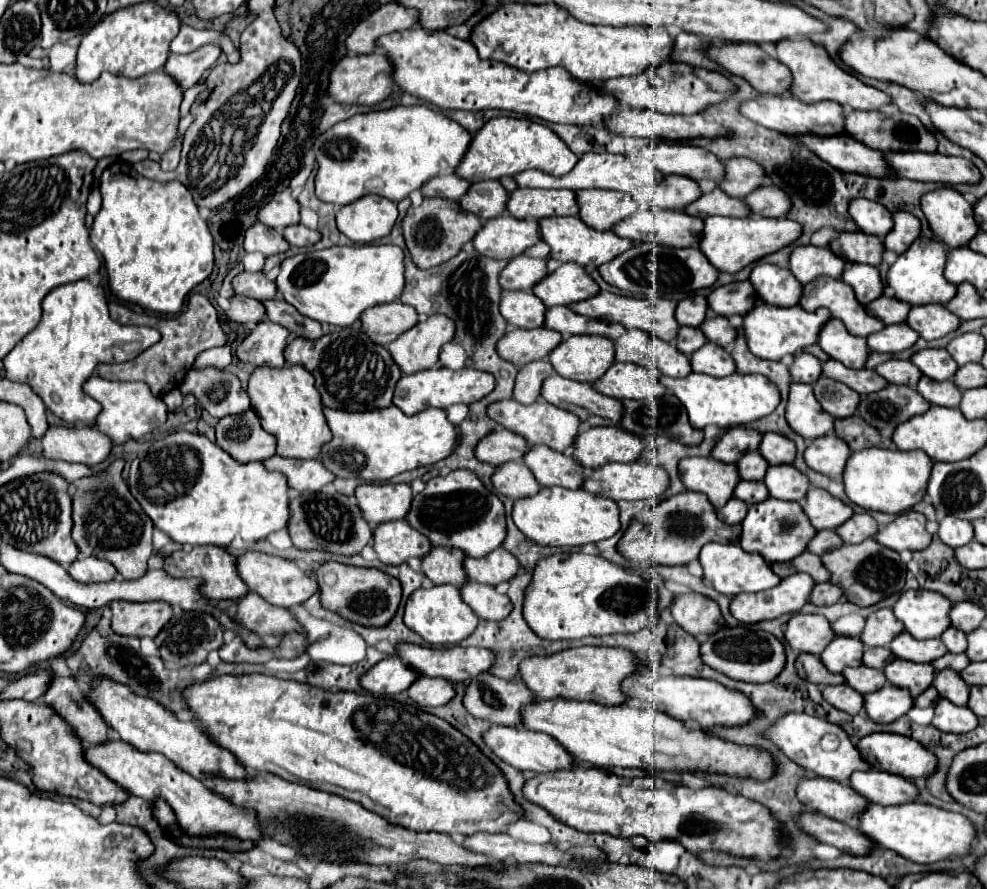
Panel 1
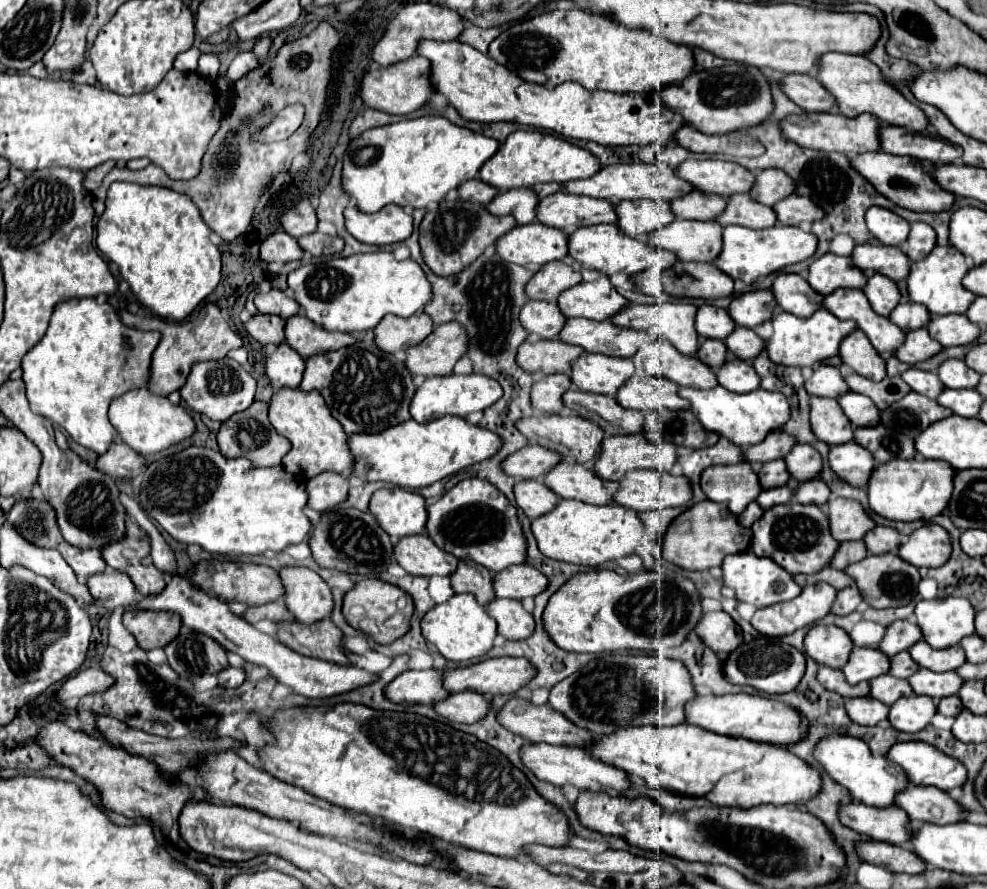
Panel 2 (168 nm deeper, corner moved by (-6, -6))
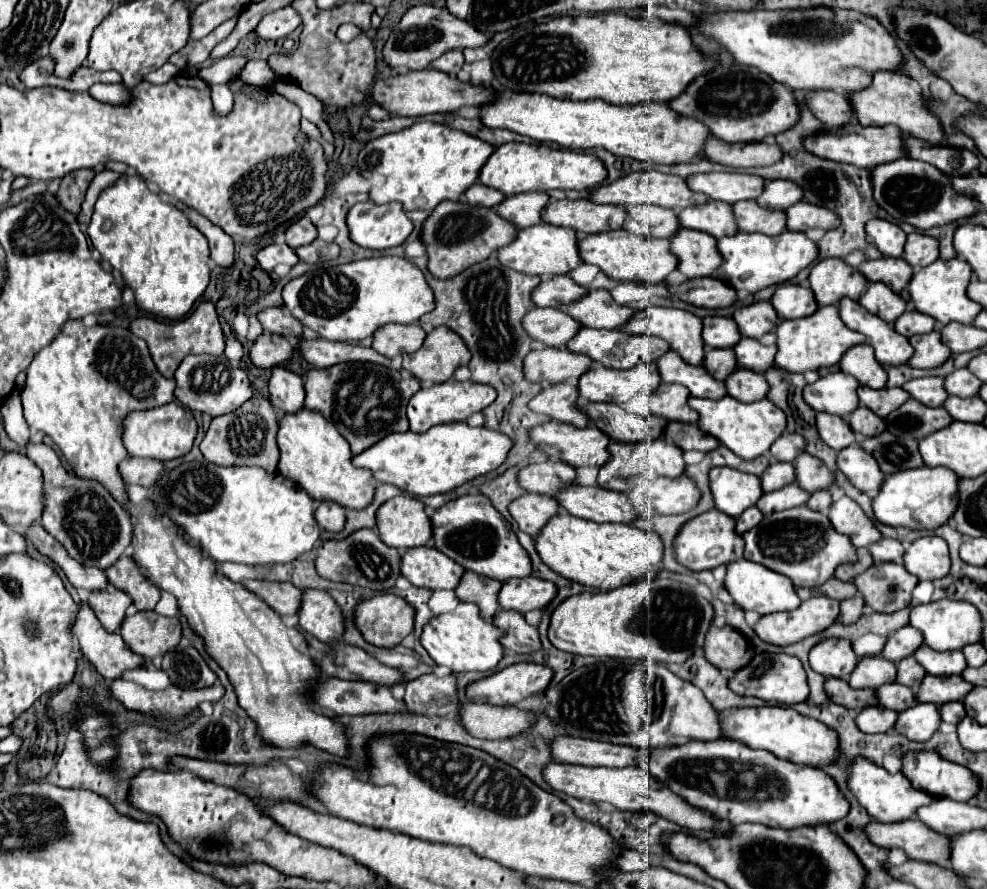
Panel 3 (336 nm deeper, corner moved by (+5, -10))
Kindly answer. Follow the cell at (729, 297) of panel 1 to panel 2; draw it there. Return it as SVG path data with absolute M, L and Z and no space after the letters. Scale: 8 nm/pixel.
M752 290L734 296L728 306L728 314L738 326L754 328L756 324L770 320L774 308L776 308L776 300L770 290Z

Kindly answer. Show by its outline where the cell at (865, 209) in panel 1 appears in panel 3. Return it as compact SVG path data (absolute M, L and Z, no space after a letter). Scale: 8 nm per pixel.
M875 218L867 222L865 230L875 240L875 246L881 250L883 256L891 256L891 258L903 256L903 246L905 246L907 236L897 224Z

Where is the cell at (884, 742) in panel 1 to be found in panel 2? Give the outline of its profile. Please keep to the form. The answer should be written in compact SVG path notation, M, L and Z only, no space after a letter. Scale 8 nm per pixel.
M898 742L890 748L890 752L886 756L906 772L910 784L936 786L936 788L948 792L952 788L960 788L966 780L966 768L958 760L952 760L950 756L938 752L938 748L934 748L926 742Z

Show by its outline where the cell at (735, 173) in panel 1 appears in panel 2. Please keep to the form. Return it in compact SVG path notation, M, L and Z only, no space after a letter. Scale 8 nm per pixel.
M766 168L756 174L754 188L750 188L748 194L756 202L772 206L774 202L790 196L792 192L794 192L794 180L786 176L786 172L776 168Z

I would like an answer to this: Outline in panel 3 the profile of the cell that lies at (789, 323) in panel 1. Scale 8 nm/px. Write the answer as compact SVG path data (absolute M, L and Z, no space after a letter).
M821 306L813 316L799 318L799 320L783 320L779 322L777 330L777 356L775 364L789 372L807 372L807 370L819 370L829 368L841 362L843 354L857 344L867 342L867 338L843 324L839 320L839 308L835 306Z

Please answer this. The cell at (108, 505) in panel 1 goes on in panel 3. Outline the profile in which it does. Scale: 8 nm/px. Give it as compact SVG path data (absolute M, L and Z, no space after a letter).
M123 556L111 568L107 568L105 574L109 584L131 596L137 610L153 610L161 598L161 592L139 572L139 566L129 556Z

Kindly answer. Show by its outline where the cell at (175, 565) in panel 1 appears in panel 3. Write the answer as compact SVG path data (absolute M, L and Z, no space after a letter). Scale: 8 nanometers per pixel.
M247 580L245 588L263 598L281 616L297 616L301 608L301 590L289 582Z

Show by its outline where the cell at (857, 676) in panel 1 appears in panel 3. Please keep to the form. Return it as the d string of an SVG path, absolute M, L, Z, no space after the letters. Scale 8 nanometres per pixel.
M885 684L881 688L877 688L877 696L881 700L881 706L895 710L895 712L903 712L903 708L911 708L915 702L915 692L903 684Z

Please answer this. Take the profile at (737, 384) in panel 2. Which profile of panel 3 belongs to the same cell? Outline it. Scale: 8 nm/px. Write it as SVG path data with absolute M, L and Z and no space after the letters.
M737 368L727 380L727 394L741 400L741 402L755 402L763 400L769 392L769 384L763 374L757 374L747 368Z

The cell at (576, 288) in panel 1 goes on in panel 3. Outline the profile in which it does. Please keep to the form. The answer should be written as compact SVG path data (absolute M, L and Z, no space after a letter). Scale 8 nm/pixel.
M591 290L587 296L569 306L569 314L587 328L621 328L635 310L617 304L607 290Z

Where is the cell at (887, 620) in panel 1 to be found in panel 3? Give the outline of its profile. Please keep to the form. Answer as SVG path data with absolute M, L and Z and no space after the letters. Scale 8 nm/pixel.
M903 626L901 630L897 630L889 636L889 642L885 644L881 656L897 664L899 660L911 656L921 644L923 644L923 636L919 636L919 632L915 632L915 628Z

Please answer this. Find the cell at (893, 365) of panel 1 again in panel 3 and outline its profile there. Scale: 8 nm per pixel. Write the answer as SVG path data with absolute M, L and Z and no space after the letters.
M917 378L917 380L909 380L903 386L907 392L911 392L911 396L919 402L923 402L925 406L943 406L943 400L947 400L947 392L943 390L943 378Z

